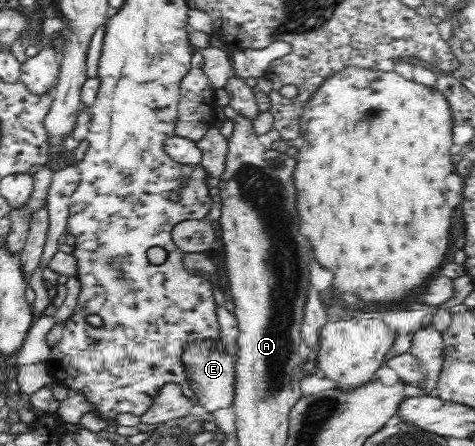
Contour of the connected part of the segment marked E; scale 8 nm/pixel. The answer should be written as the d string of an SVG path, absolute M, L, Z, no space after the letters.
M197 340L184 345L181 354L182 366L186 378L190 381L197 403L209 413L232 405L234 400L234 383L236 380L236 357L231 356L219 340Z

